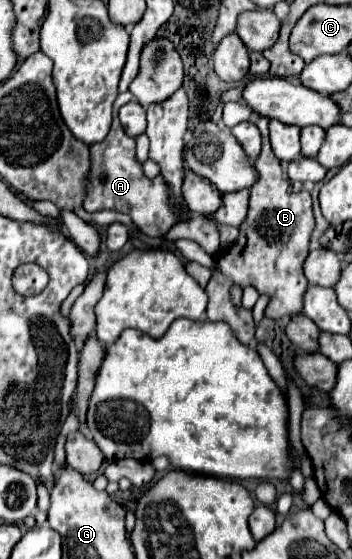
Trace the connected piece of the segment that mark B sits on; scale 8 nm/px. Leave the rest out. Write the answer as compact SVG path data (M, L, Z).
M255 116L255 126L261 130L263 136L263 150L255 162L261 178L251 190L249 200L249 214L239 230L239 238L233 248L227 252L223 260L217 260L221 272L213 272L205 292L209 296L207 304L207 318L209 320L223 320L231 326L235 336L249 344L253 340L255 328L251 312L241 308L235 310L229 298L231 284L241 286L255 286L259 294L269 294L271 302L265 310L265 316L273 320L281 320L283 316L297 316L303 310L303 294L309 286L303 274L303 262L309 254L309 240L315 228L315 218L311 210L311 196L309 192L291 192L291 186L281 176L281 162L275 158L269 142L269 120L263 116Z

